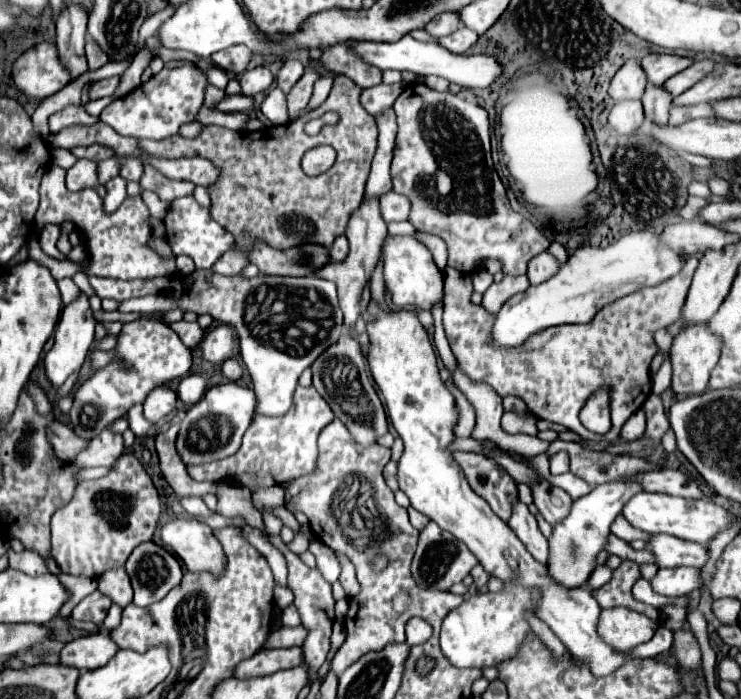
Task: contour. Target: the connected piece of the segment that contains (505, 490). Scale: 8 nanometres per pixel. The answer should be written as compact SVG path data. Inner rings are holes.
M453 452L455 462L463 468L469 486L479 494L491 510L501 518L509 520L513 502L517 502L517 482L499 466L495 460L475 452Z

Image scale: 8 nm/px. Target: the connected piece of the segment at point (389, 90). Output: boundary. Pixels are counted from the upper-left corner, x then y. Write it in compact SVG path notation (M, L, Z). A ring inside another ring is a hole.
M397 82L397 84L379 84L379 86L365 88L365 90L361 90L361 106L369 114L377 116L379 112L393 106L393 102L401 94L403 86L405 86L403 82Z

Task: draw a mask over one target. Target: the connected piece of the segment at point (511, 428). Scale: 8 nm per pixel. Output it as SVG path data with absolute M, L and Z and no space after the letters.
M503 414L501 428L507 434L519 434L519 432L523 432L523 434L531 434L533 436L533 434L539 432L537 426L535 426L535 416L533 418L529 416L529 420L525 420L525 416L521 418L517 414Z

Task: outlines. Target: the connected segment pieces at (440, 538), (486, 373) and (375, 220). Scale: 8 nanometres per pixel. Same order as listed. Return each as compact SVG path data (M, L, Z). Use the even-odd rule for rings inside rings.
M429 522L419 536L419 546L411 564L411 574L415 578L415 582L421 588L429 588L429 590L441 590L447 592L453 584L461 582L471 568L477 564L477 558L469 552L469 548L459 542L457 538L453 538L453 534L441 530L435 522Z
M691 256L675 278L657 286L641 288L603 306L589 324L551 326L549 330L541 330L541 334L533 334L533 338L527 338L521 346L513 346L509 350L489 346L489 330L493 330L495 316L481 304L471 302L474 291L471 275L446 267L443 298L445 334L459 368L469 380L489 384L501 398L521 398L537 418L563 424L581 438L615 440L621 426L645 404L651 394L649 364L657 354L653 332L667 328L681 318L681 308L697 266L699 258ZM603 384L609 384L611 390L613 426L607 434L593 434L579 422L579 410L589 394Z
M379 196L375 198L363 198L361 206L351 214L349 218L349 224L347 224L347 240L349 240L349 256L345 262L329 262L329 266L323 266L321 270L317 270L317 278L325 278L325 280L331 280L337 284L339 288L339 306L345 314L345 324L347 326L355 326L355 320L359 318L359 298L361 298L361 292L365 288L365 282L371 278L373 270L375 270L375 264L379 260L379 254L381 254L381 242L385 242L385 236L387 234L387 224L385 220L381 218L381 210L377 206L379 202Z

